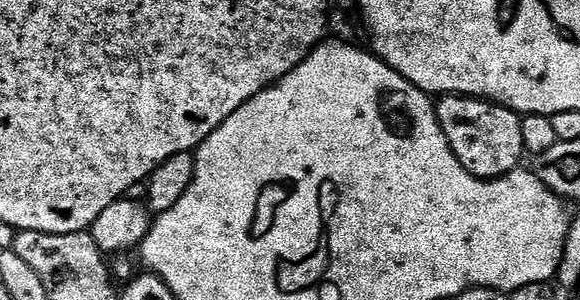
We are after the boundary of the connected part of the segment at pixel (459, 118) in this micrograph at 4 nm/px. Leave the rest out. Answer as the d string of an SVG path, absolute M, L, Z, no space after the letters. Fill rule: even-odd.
M445 95L435 103L435 112L439 118L441 129L461 165L469 169L469 173L478 179L500 179L502 175L516 170L525 156L523 138L521 137L522 118L517 111L502 107L485 99L475 99L472 95Z

